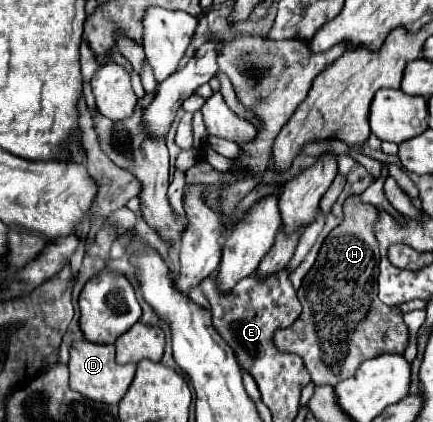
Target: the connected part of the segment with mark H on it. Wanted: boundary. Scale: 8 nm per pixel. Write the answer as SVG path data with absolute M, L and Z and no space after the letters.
M351 195L343 203L343 213L343 223L327 235L315 265L297 291L303 307L299 319L291 327L275 333L275 345L285 353L303 357L315 385L337 385L353 377L363 361L383 353L401 355L409 343L409 329L403 323L399 307L383 305L375 293L375 277L379 275L375 223L379 219L379 209L363 203L359 195Z

